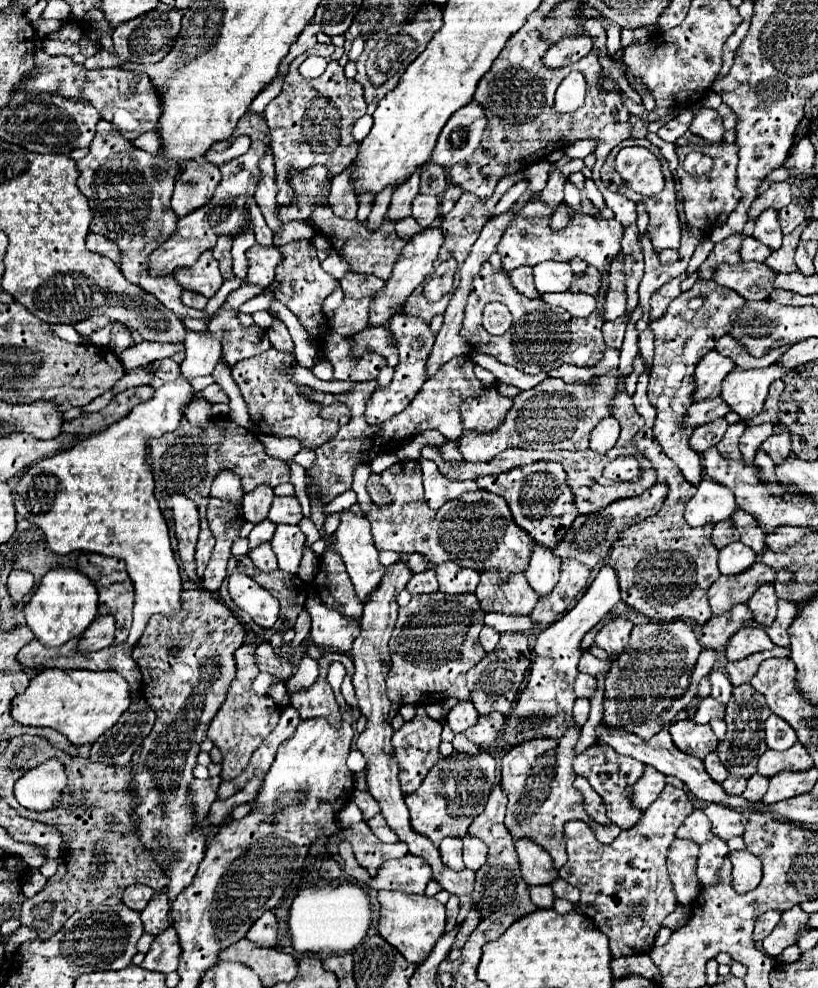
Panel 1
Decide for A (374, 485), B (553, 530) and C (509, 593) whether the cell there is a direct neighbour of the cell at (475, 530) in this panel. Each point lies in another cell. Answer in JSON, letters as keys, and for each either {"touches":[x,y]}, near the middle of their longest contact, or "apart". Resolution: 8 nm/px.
{"A":{"touches":[386,490]},"B":{"touches":[510,512]},"C":{"touches":[498,575]}}

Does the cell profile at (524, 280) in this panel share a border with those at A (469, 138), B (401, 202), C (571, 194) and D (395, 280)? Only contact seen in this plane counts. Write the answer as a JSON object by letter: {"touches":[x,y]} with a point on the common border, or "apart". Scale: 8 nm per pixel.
{"A":"apart","B":"apart","C":"apart","D":"apart"}

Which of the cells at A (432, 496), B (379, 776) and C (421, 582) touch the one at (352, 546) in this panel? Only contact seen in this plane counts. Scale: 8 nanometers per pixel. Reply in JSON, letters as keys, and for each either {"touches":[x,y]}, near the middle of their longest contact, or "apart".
{"A":"apart","B":{"touches":[378,585]},"C":"apart"}

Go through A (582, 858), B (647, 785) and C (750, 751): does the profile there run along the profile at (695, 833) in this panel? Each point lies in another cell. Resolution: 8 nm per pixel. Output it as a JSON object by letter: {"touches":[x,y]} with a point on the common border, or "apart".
{"A":{"touches":[682,823]},"B":"apart","C":"apart"}

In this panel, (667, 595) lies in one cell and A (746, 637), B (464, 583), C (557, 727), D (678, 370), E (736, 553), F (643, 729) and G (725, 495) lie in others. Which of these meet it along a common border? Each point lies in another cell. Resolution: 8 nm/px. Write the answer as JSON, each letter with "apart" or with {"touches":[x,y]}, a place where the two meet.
{"A":"apart","B":"apart","C":{"touches":[617,579]},"D":{"touches":[657,439]},"E":{"touches":[718,561]},"F":{"touches":[675,618]},"G":{"touches":[684,511]}}

